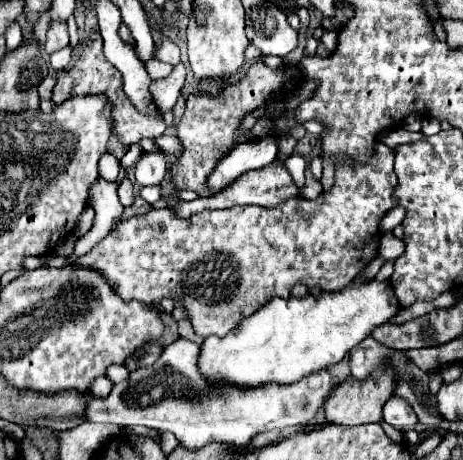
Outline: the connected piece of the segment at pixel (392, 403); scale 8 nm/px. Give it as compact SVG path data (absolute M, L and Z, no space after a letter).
M393 396L387 400L387 404L383 408L383 420L395 428L405 428L405 426L417 424L417 416L415 416L413 408L399 396Z

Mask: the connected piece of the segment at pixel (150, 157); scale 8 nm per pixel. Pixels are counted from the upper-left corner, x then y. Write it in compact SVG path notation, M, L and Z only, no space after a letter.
M163 152L143 154L135 166L135 178L141 186L161 184L165 172L167 172L167 164L163 158Z

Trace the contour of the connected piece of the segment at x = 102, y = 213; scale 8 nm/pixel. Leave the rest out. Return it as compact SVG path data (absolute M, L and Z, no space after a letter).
M101 182L101 186L91 186L89 204L95 210L95 224L83 238L77 240L73 254L67 258L67 264L81 258L83 254L87 254L97 244L97 240L107 236L113 230L113 226L117 226L117 220L123 212L123 206L117 198L115 182Z

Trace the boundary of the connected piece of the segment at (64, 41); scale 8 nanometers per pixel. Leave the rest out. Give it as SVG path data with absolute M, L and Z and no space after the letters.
M51 22L47 30L47 42L45 42L45 52L57 52L69 44L67 36L67 22Z

